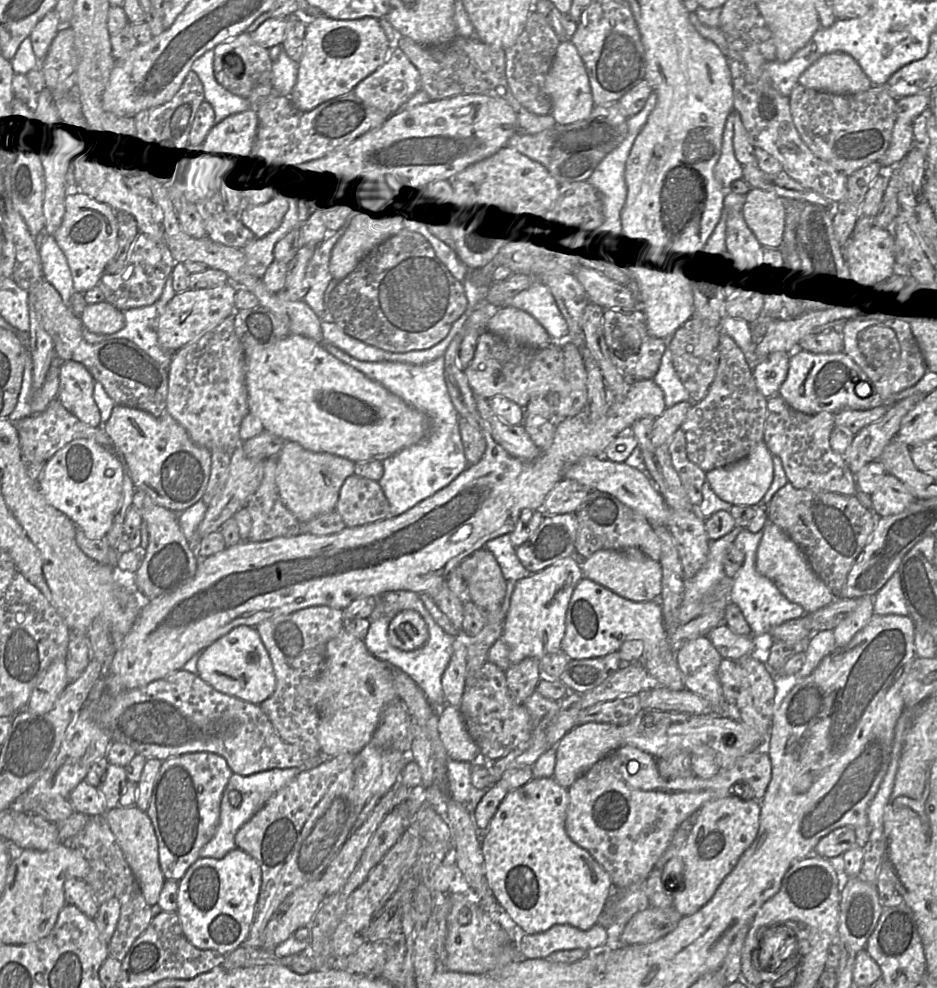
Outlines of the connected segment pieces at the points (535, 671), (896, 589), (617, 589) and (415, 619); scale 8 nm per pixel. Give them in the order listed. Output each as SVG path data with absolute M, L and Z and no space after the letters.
M525 658L516 664L510 664L506 671L506 682L512 699L517 704L524 704L536 690L541 679L540 661Z
M895 572L874 596L874 614L909 616L909 609L901 585L899 572Z
M637 549L625 551L599 550L586 558L582 565L585 578L603 585L616 594L634 602L658 600L662 590L662 567Z
M415 610L400 611L389 623L388 641L401 651L414 651L422 647L428 638L427 624Z

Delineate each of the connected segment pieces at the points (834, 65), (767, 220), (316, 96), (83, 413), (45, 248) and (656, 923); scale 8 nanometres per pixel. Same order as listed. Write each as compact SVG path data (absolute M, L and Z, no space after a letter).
M843 52L821 56L801 74L798 83L835 94L863 92L873 85L857 61Z
M750 188L741 214L755 247L767 250L779 247L785 227L785 207L780 197L759 188Z
M320 15L305 18L304 52L298 62L297 81L290 95L293 106L302 112L347 94L376 71L387 60L390 43L379 24L372 17L338 20Z
M75 361L61 363L57 399L67 411L91 427L101 426L100 412L93 399L94 382L82 364Z
M47 235L39 248L42 277L48 281L61 296L63 303L69 307L70 299L75 293L71 272L62 250L53 236Z
M672 905L667 908L649 907L638 912L620 934L622 945L647 944L666 936L678 926L683 916Z

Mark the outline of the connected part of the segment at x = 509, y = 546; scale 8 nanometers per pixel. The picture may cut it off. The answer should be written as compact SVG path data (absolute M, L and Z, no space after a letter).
M503 534L486 542L485 547L495 556L506 582L506 595L501 604L501 610L507 614L510 608L514 587L522 578L531 575L516 555L516 547L510 534Z

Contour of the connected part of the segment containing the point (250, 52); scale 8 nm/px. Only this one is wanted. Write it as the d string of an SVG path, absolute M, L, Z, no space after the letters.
M243 32L238 36L218 44L213 48L213 74L215 80L224 89L234 95L248 98L253 90L271 80L273 61L269 55L269 49L257 44L251 33Z

